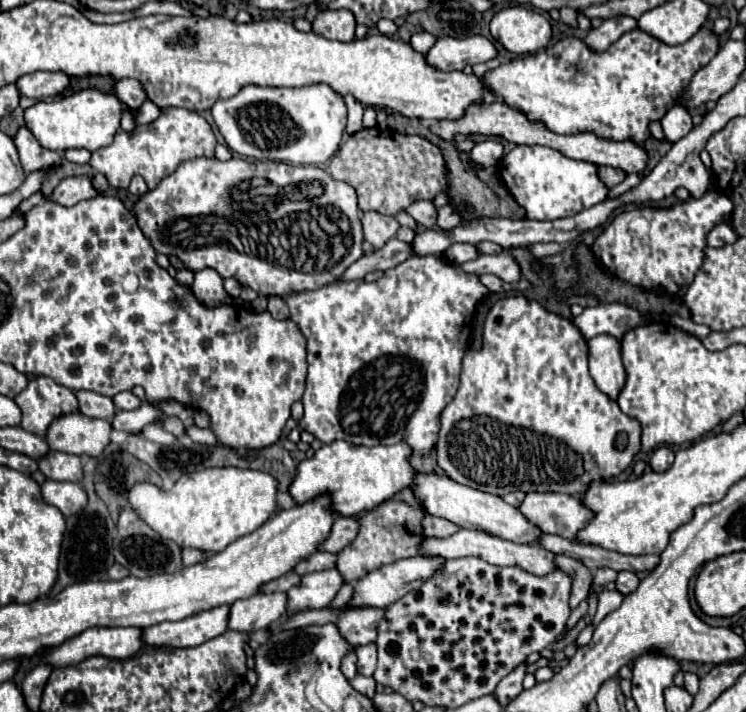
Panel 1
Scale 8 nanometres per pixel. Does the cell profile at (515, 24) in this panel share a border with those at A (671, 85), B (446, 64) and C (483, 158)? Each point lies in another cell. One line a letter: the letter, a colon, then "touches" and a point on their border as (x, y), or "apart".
A: touches (534, 52)
B: touches (495, 41)
C: apart

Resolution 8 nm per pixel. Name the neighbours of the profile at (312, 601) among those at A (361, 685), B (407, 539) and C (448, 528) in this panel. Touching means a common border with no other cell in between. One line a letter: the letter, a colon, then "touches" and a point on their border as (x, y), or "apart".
A: apart
B: touches (339, 573)
C: apart

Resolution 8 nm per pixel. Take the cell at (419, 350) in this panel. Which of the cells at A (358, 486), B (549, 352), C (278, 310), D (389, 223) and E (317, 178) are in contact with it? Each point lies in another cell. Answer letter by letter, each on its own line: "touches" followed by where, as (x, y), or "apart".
A: touches (372, 446)
B: touches (450, 400)
C: touches (287, 306)
D: apart
E: touches (309, 289)

